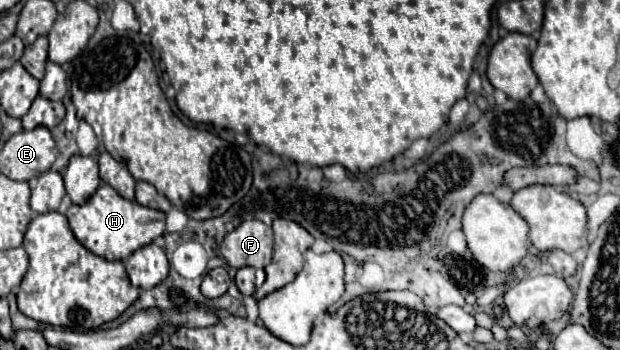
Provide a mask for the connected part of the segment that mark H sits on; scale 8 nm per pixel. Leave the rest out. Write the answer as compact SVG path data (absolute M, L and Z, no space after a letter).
M102 184L86 204L72 204L66 212L68 224L76 236L76 240L88 248L90 252L106 258L106 260L126 260L134 250L150 244L154 238L164 234L164 212L140 206L138 202L130 202L122 198L114 188Z

